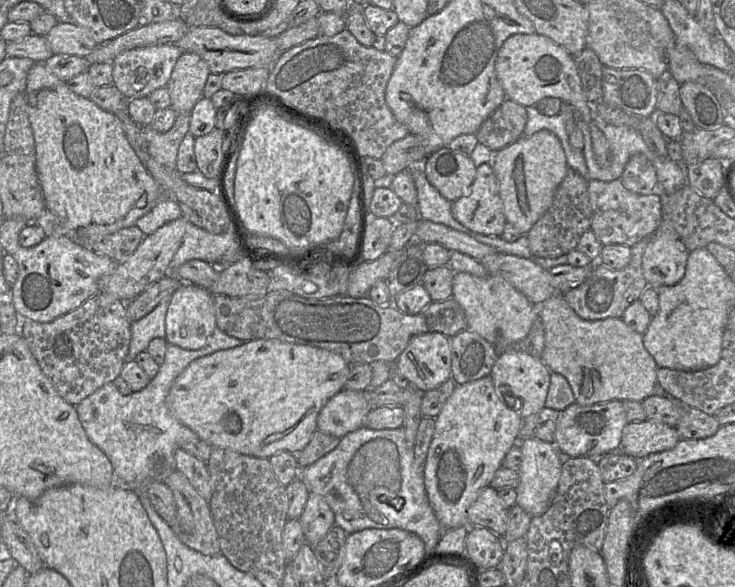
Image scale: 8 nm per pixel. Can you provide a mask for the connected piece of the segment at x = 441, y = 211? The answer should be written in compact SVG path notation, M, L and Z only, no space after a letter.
M423 163L409 169L412 172L417 189L418 208L423 219L446 225L452 229L466 233L469 236L470 231L482 237L492 237L493 239L500 237L480 234L458 222L452 214L452 202L445 199L438 190L429 183L423 171Z

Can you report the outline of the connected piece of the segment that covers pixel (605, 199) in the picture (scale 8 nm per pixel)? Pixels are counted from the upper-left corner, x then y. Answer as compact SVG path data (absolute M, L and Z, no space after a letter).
M621 179L604 182L600 180L588 180L588 192L592 209L591 230L603 246L610 244L634 246L643 239L649 239L662 221L662 202L658 193L648 195L636 194L624 187Z

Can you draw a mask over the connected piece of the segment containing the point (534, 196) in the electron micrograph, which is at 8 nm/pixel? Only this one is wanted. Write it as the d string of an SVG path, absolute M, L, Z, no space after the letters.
M540 130L494 153L491 161L498 179L500 196L507 222L527 235L552 204L556 189L568 172L565 152L557 136Z

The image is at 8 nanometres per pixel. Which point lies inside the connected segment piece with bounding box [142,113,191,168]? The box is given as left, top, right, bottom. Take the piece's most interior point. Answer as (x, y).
(163, 146)

